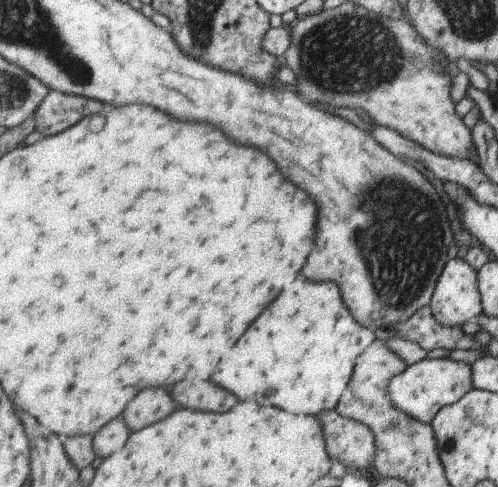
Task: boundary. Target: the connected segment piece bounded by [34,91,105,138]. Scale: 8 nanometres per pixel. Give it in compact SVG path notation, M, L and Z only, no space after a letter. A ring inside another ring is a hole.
M51 91L35 112L36 130L43 138L51 137L78 125L87 116L99 114L103 108L99 100Z

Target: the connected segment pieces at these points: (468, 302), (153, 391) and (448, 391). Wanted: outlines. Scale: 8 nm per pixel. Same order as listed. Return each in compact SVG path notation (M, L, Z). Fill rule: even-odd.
M456 256L449 262L446 262L427 305L430 308L430 314L434 321L444 327L461 326L467 320L477 318L482 313L481 295L478 293L477 272L465 262L464 258Z
M147 388L143 394L139 394L139 398L135 398L135 402L129 402L125 414L121 416L125 416L129 428L137 432L153 422L167 418L177 408L179 404L173 402L173 398L163 388Z
M422 359L406 366L402 373L390 378L386 386L391 404L420 423L430 423L433 415L445 405L458 401L473 388L469 363L442 359Z

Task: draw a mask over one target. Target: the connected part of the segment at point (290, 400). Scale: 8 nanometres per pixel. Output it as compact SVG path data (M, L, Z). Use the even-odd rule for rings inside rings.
M299 278L297 284L281 296L259 316L259 322L255 322L255 326L251 326L235 346L231 346L231 358L227 358L217 370L219 374L215 374L215 384L221 384L243 402L255 398L261 406L271 404L295 414L320 416L323 410L335 411L351 382L355 358L375 340L373 330L361 328L351 318L341 290L333 282L309 282Z

